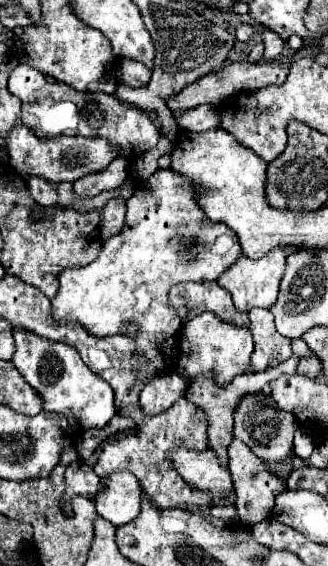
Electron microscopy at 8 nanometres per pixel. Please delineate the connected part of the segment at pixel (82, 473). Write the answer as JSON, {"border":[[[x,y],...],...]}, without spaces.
{"border":[[[81,459],[75,461],[73,465],[69,465],[69,469],[65,471],[65,483],[67,485],[65,485],[65,491],[59,501],[59,509],[63,511],[65,517],[73,517],[73,507],[71,507],[73,497],[81,495],[87,499],[95,499],[99,493],[99,477]]]}

